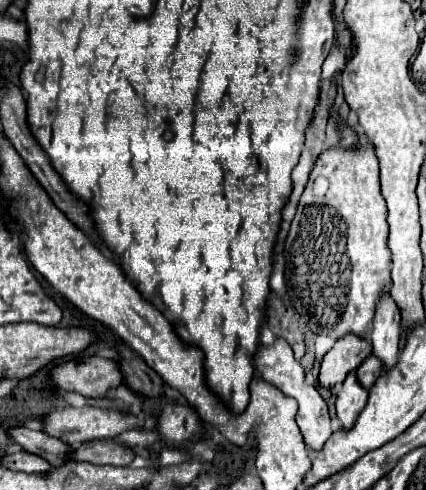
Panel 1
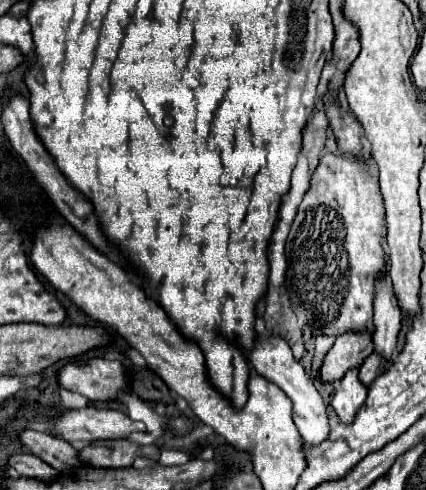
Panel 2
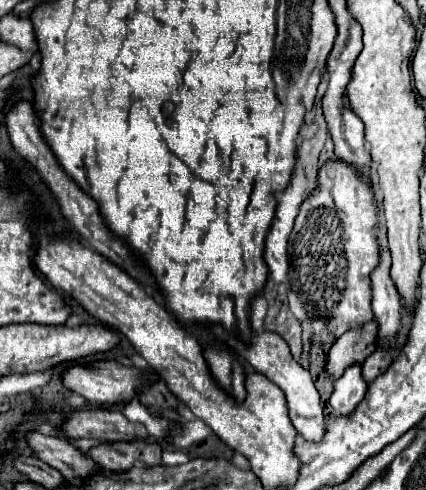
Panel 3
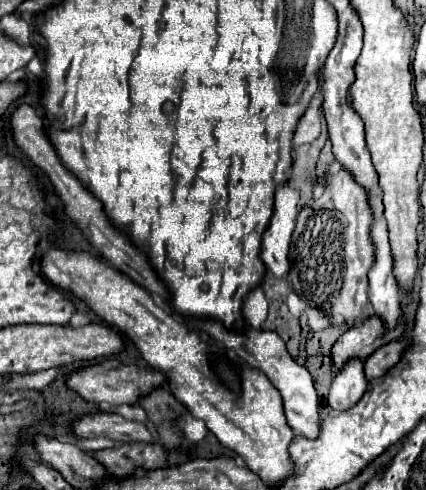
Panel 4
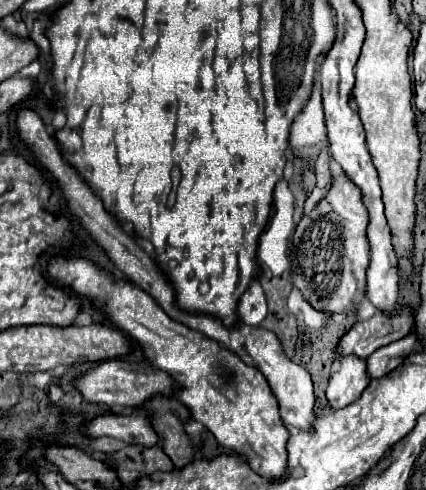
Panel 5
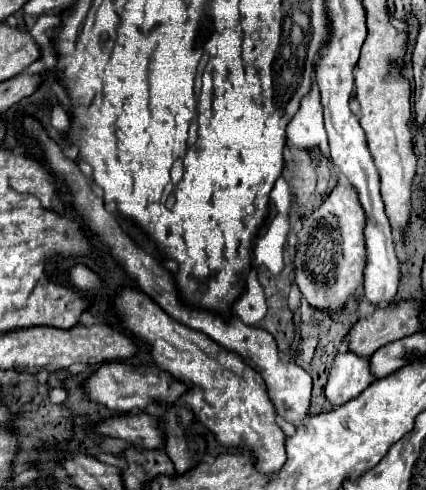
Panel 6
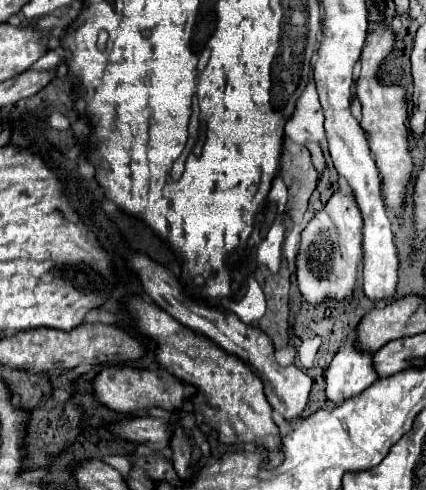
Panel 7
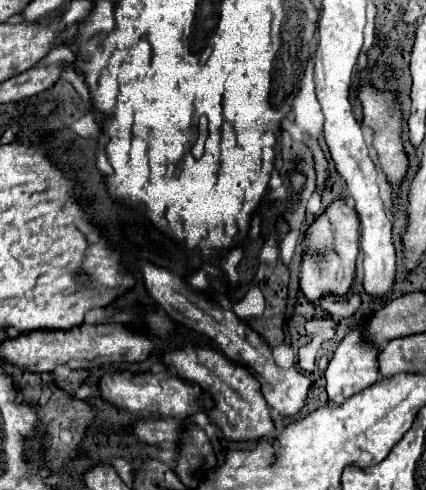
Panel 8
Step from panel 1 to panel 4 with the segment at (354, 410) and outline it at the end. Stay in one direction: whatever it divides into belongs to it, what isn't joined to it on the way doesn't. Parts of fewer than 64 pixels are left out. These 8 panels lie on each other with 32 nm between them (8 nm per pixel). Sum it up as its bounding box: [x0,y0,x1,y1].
[328,360,366,412]

